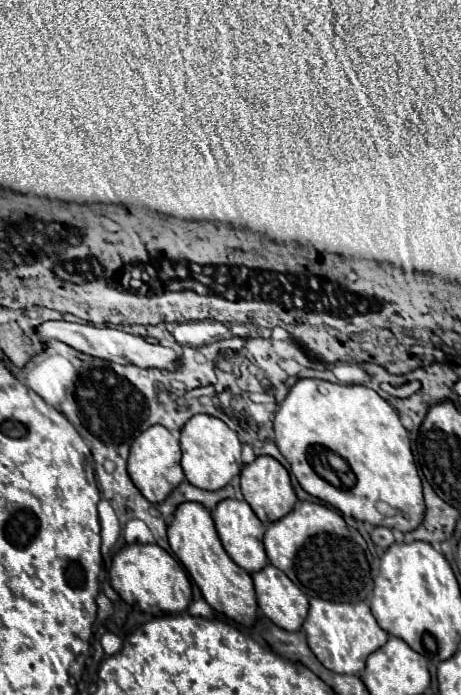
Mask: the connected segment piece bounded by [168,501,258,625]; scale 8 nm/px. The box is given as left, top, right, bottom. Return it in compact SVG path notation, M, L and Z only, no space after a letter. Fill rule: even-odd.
M186 501L176 507L172 523L168 525L168 543L214 611L224 613L226 617L242 625L254 625L258 615L258 603L252 577L228 557L216 533L212 513L204 505L196 501Z

